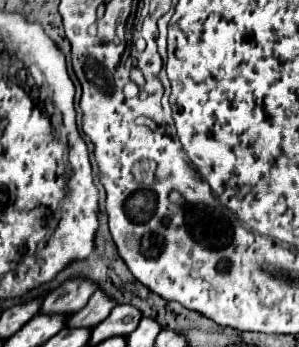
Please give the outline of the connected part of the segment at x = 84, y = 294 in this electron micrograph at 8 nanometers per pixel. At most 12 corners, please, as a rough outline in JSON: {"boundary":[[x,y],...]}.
{"boundary":[[68,280],[42,300],[38,314],[74,314],[96,284]]}

